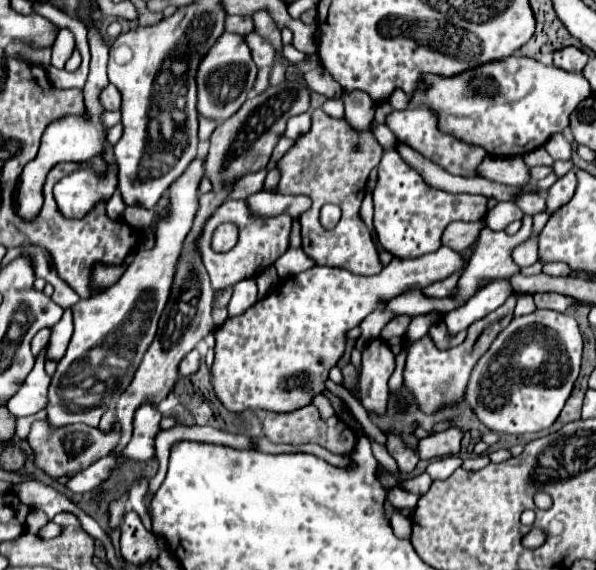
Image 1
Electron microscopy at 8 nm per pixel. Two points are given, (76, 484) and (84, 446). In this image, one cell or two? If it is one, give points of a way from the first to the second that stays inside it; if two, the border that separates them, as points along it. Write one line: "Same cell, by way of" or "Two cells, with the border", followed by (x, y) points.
Two cells, with the border (72, 477), (74, 477), (78, 472), (85, 470), (85, 467), (90, 466), (90, 464), (93, 464), (100, 458), (111, 455)

